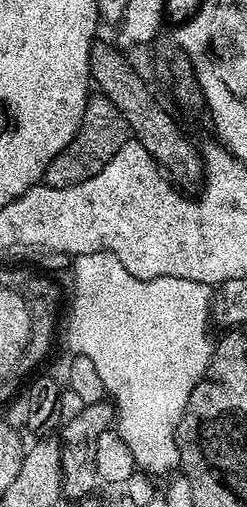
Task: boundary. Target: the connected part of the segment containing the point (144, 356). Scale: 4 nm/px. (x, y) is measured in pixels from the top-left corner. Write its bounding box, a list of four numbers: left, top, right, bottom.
[68,250,214,476]

